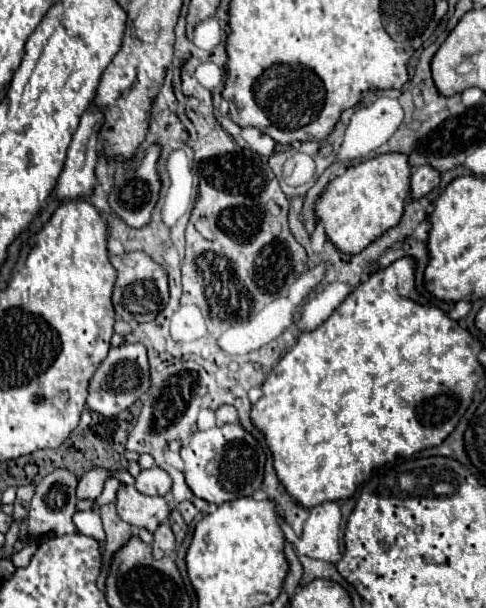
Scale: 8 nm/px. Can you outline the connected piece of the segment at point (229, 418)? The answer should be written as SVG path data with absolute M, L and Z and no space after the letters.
M221 405L217 411L217 425L225 425L225 423L235 423L237 421L237 409L233 405Z

